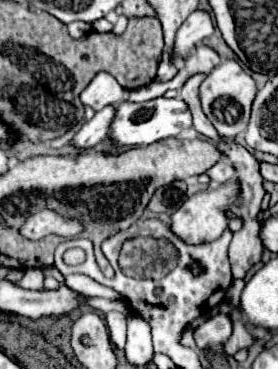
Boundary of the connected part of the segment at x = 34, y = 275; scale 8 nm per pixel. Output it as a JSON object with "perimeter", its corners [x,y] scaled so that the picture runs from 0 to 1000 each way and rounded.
{"perimeter":[[[104,729],[104,745],[90,745],[90,756],[68,756],[61,778],[112,783],[112,789],[155,783],[155,740],[147,740],[147,729]]]}

